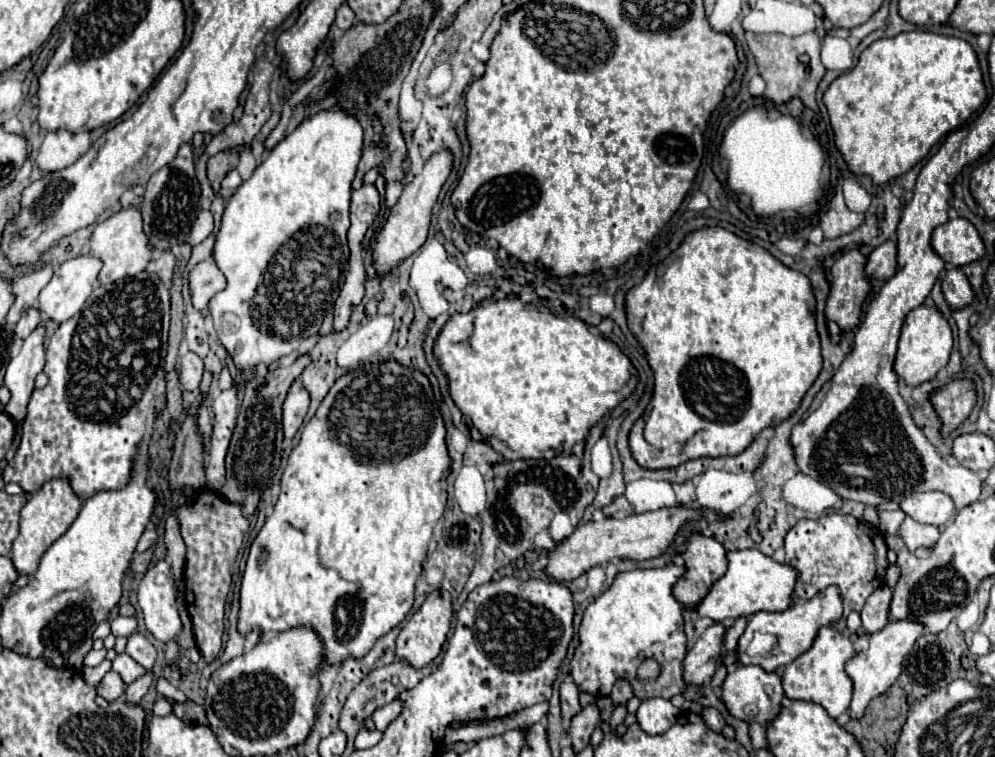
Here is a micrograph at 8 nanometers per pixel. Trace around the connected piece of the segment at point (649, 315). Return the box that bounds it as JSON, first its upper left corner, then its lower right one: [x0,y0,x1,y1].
[626,227,822,469]

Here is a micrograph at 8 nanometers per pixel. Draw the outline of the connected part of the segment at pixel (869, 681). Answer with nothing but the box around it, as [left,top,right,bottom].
[846,619,924,719]

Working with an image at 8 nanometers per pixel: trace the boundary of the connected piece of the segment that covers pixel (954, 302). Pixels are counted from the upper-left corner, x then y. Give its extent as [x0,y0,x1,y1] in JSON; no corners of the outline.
[942,269,976,309]

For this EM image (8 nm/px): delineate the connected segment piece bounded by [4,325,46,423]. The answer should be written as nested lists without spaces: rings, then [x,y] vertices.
[[[38,325],[22,343],[20,353],[8,363],[6,371],[6,387],[12,393],[10,403],[6,405],[6,413],[22,423],[26,419],[28,401],[34,391],[34,379],[44,369],[44,325]]]

